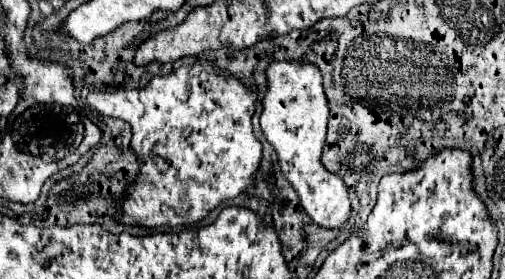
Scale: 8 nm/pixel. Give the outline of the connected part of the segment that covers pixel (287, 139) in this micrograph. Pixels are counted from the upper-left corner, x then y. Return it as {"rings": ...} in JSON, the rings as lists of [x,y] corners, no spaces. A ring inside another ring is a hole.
{"rings":[[[282,60],[272,62],[264,74],[268,90],[262,100],[262,132],[274,146],[278,164],[286,180],[298,192],[306,214],[324,228],[340,228],[348,220],[346,206],[350,208],[350,200],[344,182],[328,172],[320,160],[328,124],[328,98],[324,94],[320,68],[312,62]]]}

